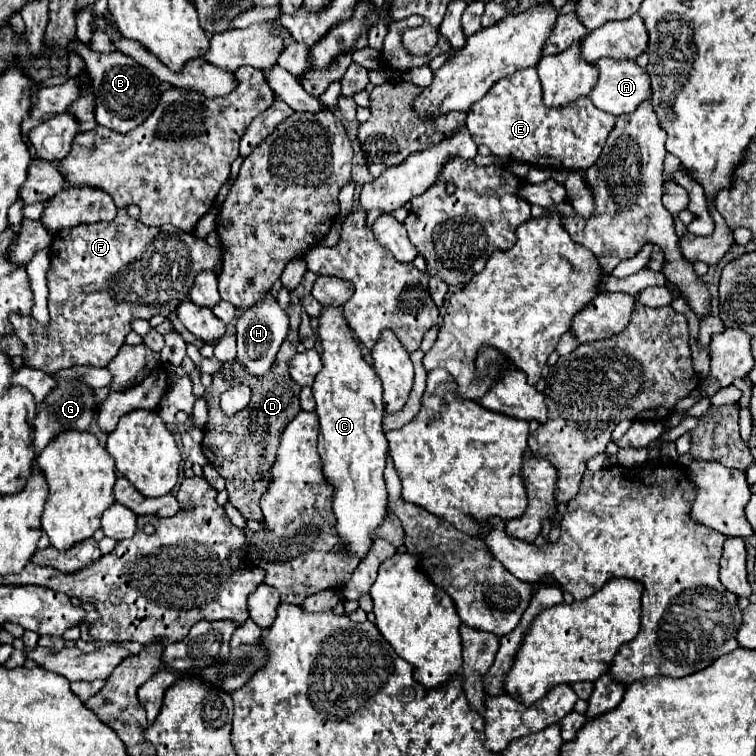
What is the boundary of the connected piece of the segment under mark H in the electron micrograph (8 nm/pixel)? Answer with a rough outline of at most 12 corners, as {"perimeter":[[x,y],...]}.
{"perimeter":[[268,292],[236,320],[236,360],[266,374],[288,334]]}

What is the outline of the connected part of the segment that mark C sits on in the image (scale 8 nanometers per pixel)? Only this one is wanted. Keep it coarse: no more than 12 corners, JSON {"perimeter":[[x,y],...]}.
{"perimeter":[[342,308],[316,330],[318,452],[362,560],[388,514],[382,382]]}

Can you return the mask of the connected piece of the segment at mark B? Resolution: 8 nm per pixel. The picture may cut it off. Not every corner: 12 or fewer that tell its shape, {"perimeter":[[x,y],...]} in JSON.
{"perimeter":[[120,52],[84,58],[98,124],[128,132],[154,112],[160,80]]}

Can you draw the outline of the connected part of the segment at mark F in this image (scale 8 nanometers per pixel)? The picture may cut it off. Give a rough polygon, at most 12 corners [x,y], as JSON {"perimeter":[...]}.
{"perimeter":[[118,210],[60,230],[24,364],[108,366],[220,248]]}

